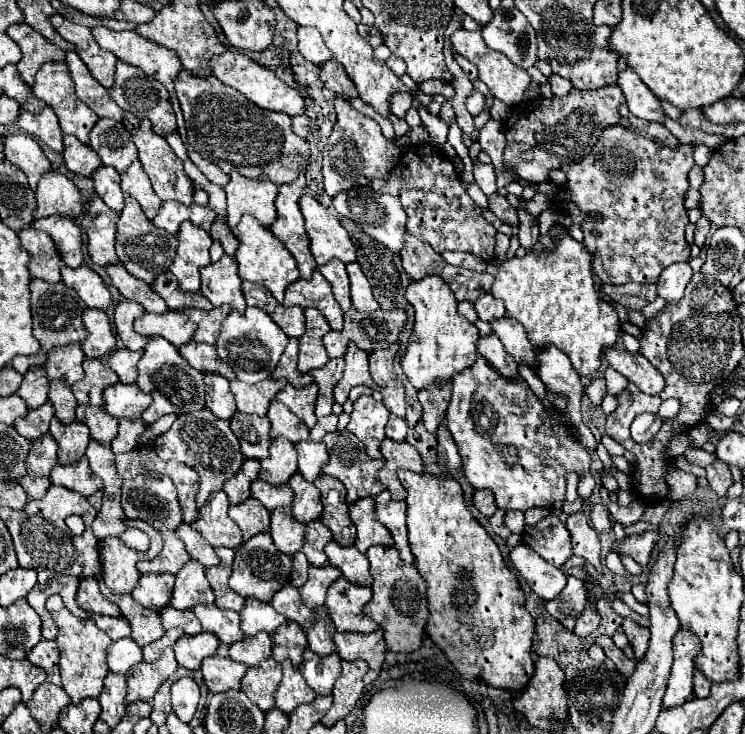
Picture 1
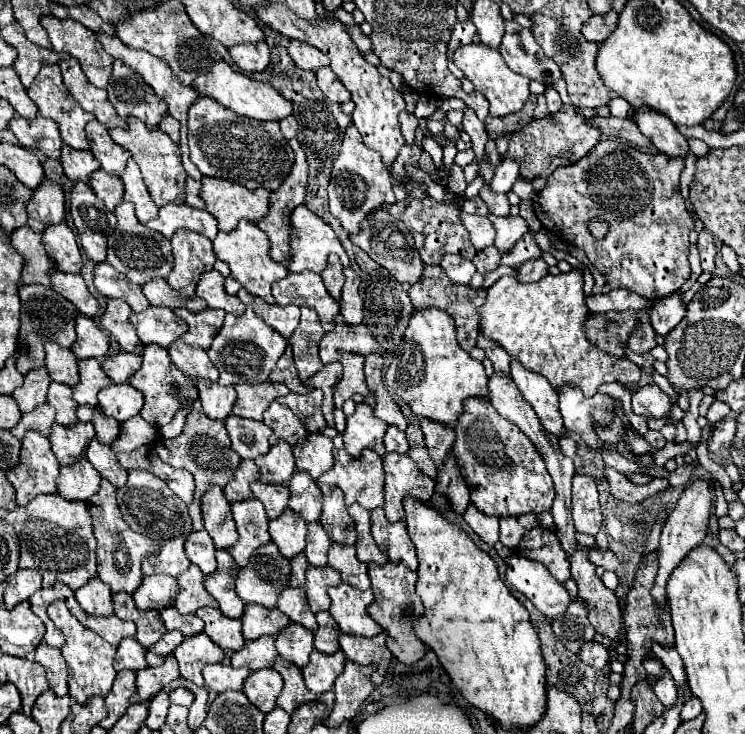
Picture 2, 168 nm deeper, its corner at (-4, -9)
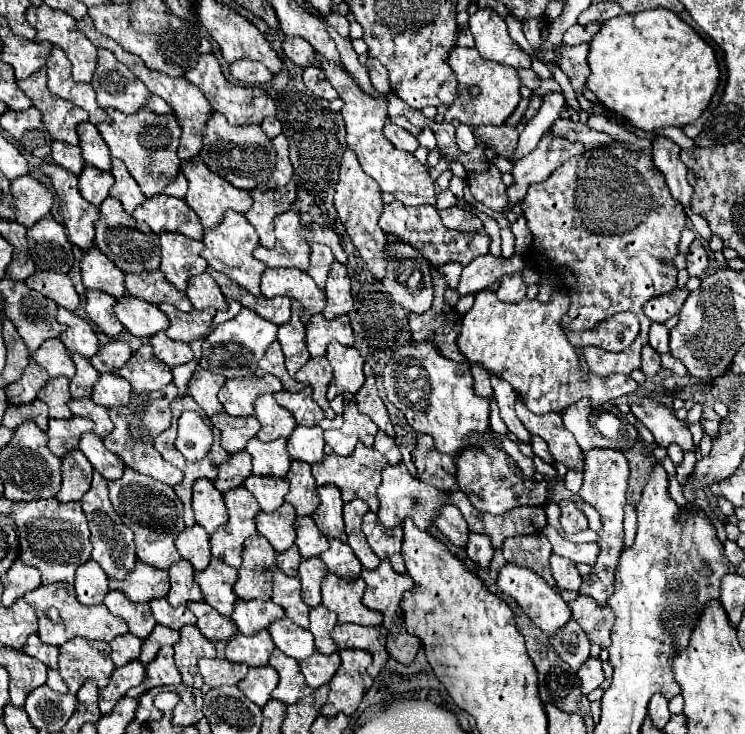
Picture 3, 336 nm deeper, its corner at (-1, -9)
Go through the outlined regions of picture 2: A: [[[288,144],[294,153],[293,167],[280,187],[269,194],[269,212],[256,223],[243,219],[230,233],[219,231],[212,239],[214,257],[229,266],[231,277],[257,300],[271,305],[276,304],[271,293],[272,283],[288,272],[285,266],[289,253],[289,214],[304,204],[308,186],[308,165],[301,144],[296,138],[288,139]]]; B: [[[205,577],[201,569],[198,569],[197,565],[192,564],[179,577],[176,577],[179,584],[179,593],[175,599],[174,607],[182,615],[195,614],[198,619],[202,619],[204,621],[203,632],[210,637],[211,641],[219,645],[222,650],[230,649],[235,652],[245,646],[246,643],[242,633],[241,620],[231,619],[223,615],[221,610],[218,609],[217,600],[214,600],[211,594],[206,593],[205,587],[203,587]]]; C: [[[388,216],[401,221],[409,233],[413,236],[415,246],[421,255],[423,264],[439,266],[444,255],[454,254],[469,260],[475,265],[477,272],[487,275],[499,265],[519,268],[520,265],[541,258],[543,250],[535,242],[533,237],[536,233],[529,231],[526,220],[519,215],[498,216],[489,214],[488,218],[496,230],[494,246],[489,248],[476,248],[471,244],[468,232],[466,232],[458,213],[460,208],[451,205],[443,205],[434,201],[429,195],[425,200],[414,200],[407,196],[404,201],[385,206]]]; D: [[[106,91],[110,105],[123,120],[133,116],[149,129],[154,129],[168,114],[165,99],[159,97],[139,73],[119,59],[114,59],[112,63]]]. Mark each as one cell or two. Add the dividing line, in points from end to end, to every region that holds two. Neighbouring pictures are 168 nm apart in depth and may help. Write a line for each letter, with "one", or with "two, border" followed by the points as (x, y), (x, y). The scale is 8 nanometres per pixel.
A: two, border (256, 223), (268, 240), (268, 254), (276, 262), (284, 266)
B: two, border (217, 608), (208, 605), (200, 606), (193, 613)
C: two, border (528, 230), (509, 252), (503, 253), (493, 247)
D: one

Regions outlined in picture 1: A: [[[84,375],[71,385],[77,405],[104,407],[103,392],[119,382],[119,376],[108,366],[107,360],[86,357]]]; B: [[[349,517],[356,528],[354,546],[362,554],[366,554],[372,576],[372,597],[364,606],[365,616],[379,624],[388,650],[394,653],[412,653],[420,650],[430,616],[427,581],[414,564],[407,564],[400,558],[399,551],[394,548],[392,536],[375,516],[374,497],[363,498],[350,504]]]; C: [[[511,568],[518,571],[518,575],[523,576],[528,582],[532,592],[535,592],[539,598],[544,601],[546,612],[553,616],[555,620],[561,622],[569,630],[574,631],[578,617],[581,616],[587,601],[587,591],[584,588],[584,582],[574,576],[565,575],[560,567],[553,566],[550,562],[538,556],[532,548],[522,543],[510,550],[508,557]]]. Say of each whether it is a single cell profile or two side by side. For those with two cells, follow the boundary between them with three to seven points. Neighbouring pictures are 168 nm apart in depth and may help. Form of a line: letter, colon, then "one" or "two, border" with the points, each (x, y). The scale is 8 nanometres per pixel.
A: one
B: two, border (393, 547), (376, 544), (369, 547), (366, 553)
C: two, border (568, 576), (564, 588), (556, 596), (544, 601)

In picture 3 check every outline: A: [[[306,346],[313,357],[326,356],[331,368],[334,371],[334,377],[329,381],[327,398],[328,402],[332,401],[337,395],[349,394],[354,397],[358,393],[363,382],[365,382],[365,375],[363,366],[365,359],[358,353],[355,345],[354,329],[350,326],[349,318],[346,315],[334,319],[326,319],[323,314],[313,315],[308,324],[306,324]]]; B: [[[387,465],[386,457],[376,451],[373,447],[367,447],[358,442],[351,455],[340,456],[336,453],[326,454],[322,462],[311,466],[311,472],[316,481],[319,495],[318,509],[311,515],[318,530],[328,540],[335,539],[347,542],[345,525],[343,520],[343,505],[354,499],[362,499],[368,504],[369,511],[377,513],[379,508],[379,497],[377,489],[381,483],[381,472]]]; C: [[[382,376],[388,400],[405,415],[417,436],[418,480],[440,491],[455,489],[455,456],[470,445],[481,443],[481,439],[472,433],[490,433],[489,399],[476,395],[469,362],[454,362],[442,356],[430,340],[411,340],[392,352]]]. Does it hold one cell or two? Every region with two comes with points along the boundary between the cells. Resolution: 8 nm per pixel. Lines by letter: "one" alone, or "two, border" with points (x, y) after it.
A: two, border (352, 346), (332, 340), (325, 348), (325, 355)
B: two, border (317, 486), (333, 483), (339, 490), (340, 498), (344, 504)
C: two, border (416, 435), (425, 432), (433, 439), (433, 445), (439, 451), (454, 456)

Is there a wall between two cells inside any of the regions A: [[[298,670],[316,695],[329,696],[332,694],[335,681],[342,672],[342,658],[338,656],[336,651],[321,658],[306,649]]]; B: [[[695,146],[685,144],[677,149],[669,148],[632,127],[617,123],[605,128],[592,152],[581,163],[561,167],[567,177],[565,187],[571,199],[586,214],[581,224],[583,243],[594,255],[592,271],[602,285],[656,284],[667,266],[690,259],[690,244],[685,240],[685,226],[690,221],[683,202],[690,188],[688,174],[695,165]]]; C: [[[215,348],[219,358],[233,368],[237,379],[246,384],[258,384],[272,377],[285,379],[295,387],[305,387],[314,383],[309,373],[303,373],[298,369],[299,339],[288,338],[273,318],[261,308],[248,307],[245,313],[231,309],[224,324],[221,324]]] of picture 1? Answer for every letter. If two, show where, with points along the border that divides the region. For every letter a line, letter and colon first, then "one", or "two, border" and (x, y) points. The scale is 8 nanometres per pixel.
A: one
B: one
C: two, border (289, 338), (272, 371), (272, 376)

